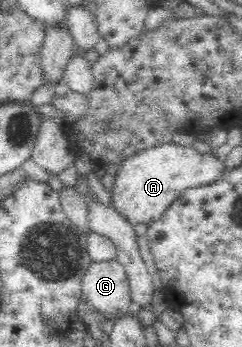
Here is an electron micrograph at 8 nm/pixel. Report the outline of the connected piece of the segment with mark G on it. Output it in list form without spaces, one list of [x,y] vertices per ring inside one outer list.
[[[117,260],[92,262],[81,282],[82,298],[110,318],[128,314],[131,303],[124,266]]]

